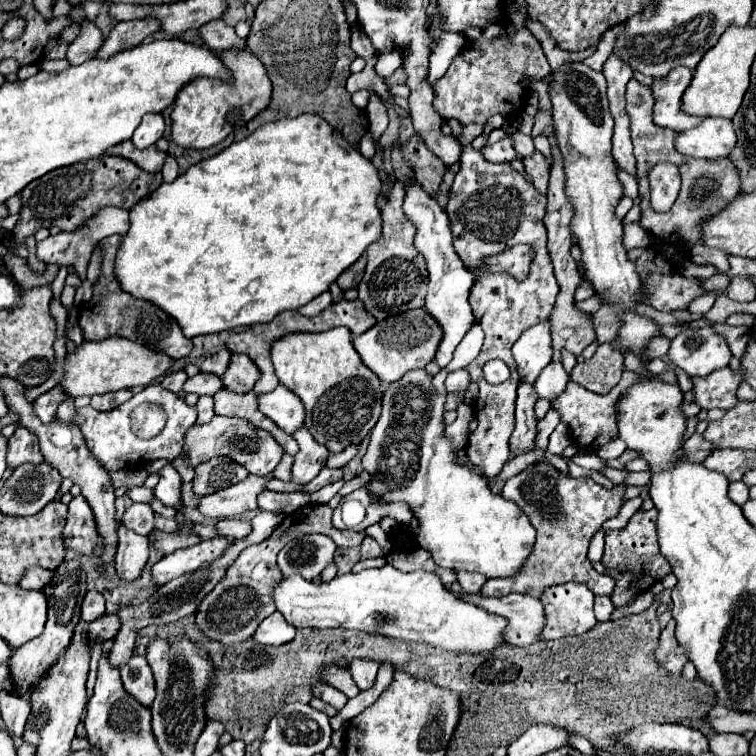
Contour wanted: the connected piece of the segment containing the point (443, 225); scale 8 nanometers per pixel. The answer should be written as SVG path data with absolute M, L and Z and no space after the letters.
M412 181L406 185L404 213L418 229L414 245L426 257L426 263L428 263L430 283L428 283L424 309L436 319L436 323L442 325L442 343L438 345L438 351L436 351L436 363L444 369L452 361L454 349L460 345L460 341L464 339L464 335L470 331L470 327L476 321L472 315L470 303L468 303L468 295L470 295L470 287L472 287L474 279L472 279L472 273L466 271L466 265L460 261L460 257L456 255L456 251L452 247L452 233L450 233L450 225L448 225L448 215L436 203L436 199L430 197L418 185L418 181Z

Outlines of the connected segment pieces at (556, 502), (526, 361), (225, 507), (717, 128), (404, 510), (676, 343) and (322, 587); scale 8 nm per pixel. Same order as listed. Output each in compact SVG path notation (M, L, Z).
M538 463L530 469L510 477L502 489L502 497L514 501L536 529L536 543L526 567L510 579L488 579L482 587L482 595L504 597L508 593L526 593L540 597L546 587L560 583L584 583L594 595L612 595L614 579L594 571L586 557L592 535L602 527L606 519L613 518L622 505L622 493L626 485L616 485L612 491L600 487L592 479L572 479L550 463Z
M538 323L526 329L512 347L520 379L534 383L540 371L552 361L552 337L550 323Z
M248 475L244 481L238 485L230 485L222 491L216 491L212 495L204 495L198 501L198 511L204 517L210 519L232 519L234 515L246 513L256 509L256 497L260 491L264 491L266 483L272 479L272 475L258 477L258 475Z
M708 117L698 127L676 135L676 151L690 157L716 159L726 157L736 145L736 133L730 119Z
M358 489L338 503L332 513L332 525L346 531L366 531L370 525L380 523L384 517L392 517L398 523L408 523L412 519L406 503L374 505L368 499L368 491Z
M710 327L684 329L674 337L670 351L672 363L684 369L690 377L704 377L730 363L730 349L726 339Z
M386 565L382 569L366 569L360 573L336 575L328 583L324 583L324 581L314 583L314 581L302 579L300 575L292 575L292 577L284 577L278 583L278 587L274 587L272 599L274 599L276 609L294 627L360 629L360 631L368 631L368 633L396 637L402 641L424 641L424 643L430 643L430 645L446 649L446 651L466 651L466 653L492 651L494 647L504 645L500 631L504 631L506 619L500 619L498 615L490 615L476 605L460 601L440 583L438 575L426 573L426 571L404 573L404 571L394 569L392 565Z

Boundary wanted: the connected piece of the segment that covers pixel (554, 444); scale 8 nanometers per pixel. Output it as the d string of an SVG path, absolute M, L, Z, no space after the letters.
M564 423L557 425L553 433L550 435L548 451L554 455L563 456L563 450L572 442L570 430Z

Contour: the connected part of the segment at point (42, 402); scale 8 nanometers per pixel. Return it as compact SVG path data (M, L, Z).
M54 387L50 389L48 393L40 395L36 401L34 401L34 413L38 415L38 419L42 423L50 423L56 415L56 409L58 405L66 399L66 393L60 389L60 387Z

